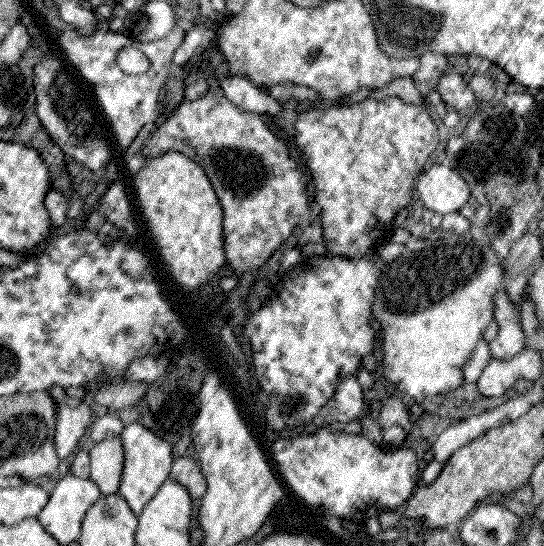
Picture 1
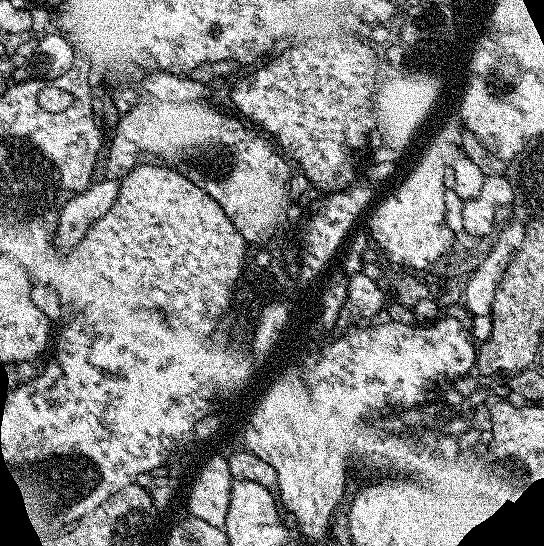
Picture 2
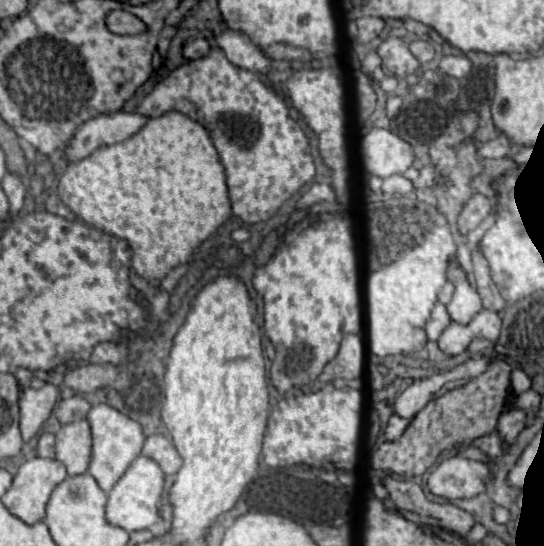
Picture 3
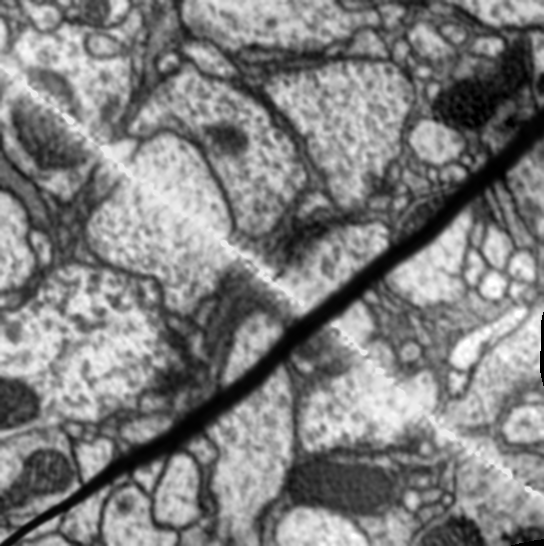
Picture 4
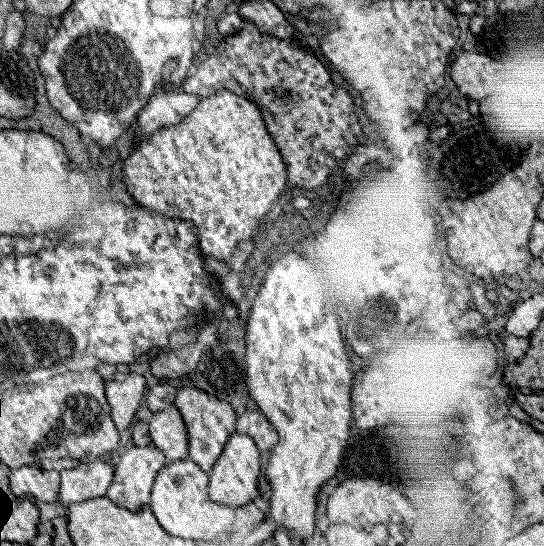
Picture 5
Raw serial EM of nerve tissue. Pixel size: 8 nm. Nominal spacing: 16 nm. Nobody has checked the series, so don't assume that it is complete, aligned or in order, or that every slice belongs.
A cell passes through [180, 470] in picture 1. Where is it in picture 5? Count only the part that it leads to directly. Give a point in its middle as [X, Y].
[261, 430]

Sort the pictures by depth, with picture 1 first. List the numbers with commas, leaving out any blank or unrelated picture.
1, 2, 3, 4, 5

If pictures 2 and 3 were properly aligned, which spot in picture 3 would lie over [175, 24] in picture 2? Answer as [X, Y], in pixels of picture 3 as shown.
[273, 0]

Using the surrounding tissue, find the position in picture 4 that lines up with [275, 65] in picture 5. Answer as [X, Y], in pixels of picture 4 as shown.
[217, 105]

